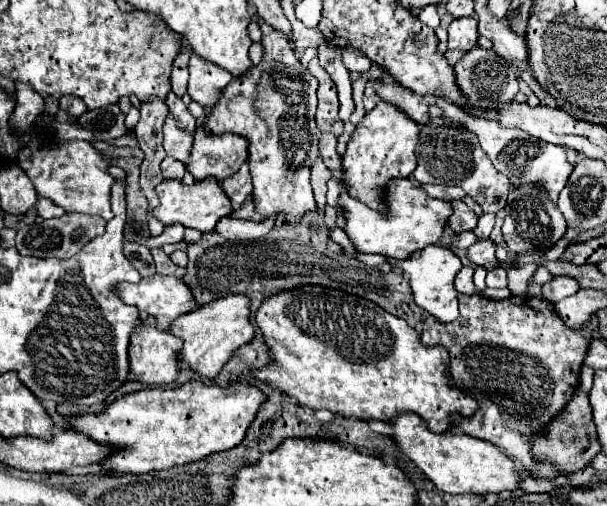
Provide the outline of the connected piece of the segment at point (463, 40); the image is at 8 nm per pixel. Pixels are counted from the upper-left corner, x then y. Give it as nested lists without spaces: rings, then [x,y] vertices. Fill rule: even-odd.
[[[464,16],[464,18],[456,18],[450,26],[448,26],[448,48],[458,48],[458,50],[472,50],[476,46],[478,40],[478,20],[474,20],[472,16]]]

